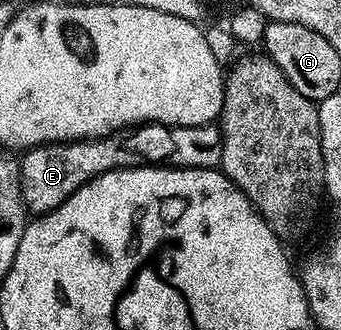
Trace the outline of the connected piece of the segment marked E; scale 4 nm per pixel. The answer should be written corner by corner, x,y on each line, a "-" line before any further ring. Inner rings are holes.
146,122
115,130
101,138
81,138
79,142
48,142
23,151
20,158
20,187
25,211
39,216
57,210
82,184
111,170
139,166
178,166
211,170
222,160
222,136
219,125
164,126

